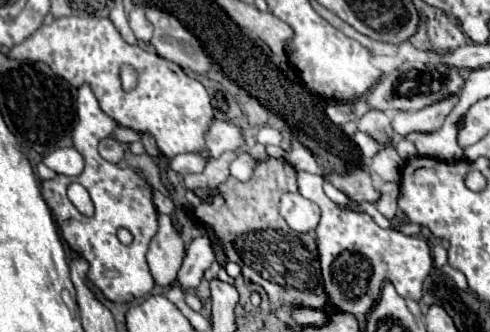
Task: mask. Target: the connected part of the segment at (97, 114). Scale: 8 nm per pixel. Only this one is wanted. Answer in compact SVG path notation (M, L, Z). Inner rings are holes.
M88 86L78 88L78 124L72 130L72 144L84 158L84 172L76 178L70 176L54 176L52 180L42 180L42 196L46 204L50 206L52 214L56 216L56 222L62 230L64 240L68 246L88 262L88 280L104 294L110 302L132 302L136 298L146 296L154 288L154 278L146 264L146 250L150 240L158 234L158 210L152 202L154 188L134 170L126 168L120 170L118 166L106 162L98 154L98 142L100 138L108 138L116 128L116 122L108 118L94 98L92 90ZM78 182L82 184L94 204L94 216L82 216L72 202L66 196L68 184ZM118 228L128 228L134 236L134 242L130 246L120 244L116 238Z

